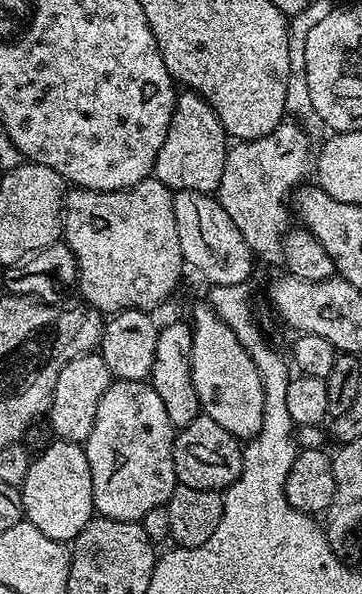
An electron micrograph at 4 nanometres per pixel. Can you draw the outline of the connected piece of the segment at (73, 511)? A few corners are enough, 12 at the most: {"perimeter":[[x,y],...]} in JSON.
{"perimeter":[[76,443],[29,464],[26,520],[72,541],[94,518],[91,469]]}

